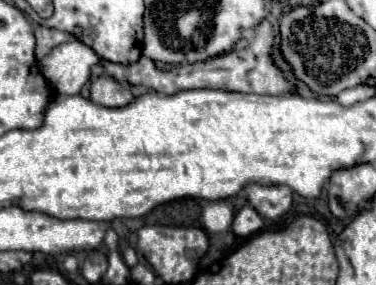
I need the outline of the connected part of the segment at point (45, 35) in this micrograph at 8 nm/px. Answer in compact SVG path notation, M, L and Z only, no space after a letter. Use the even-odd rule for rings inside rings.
M35 26L35 38L37 38L37 46L35 46L37 60L45 58L51 52L53 46L73 40L71 34L65 34L61 30L53 30L53 28L47 28L47 26Z

